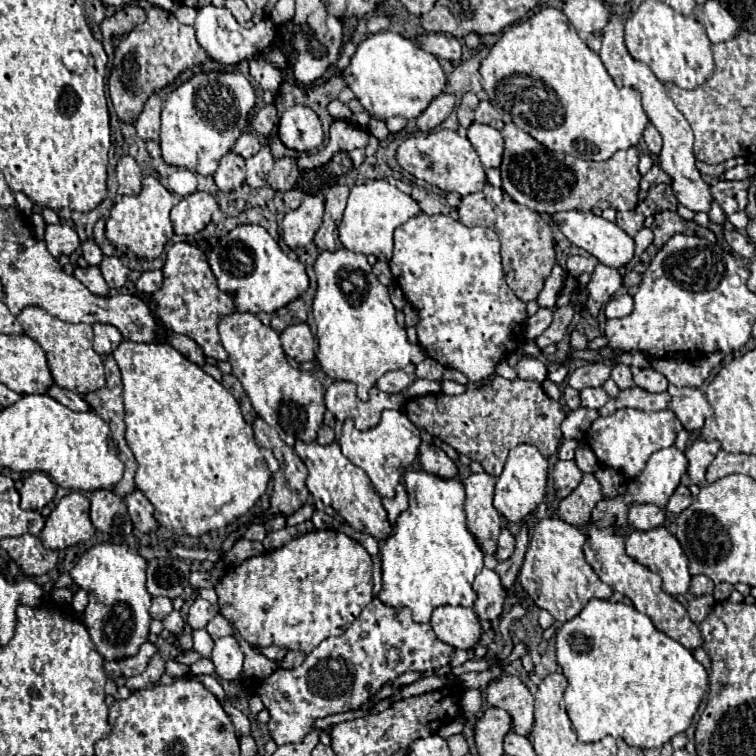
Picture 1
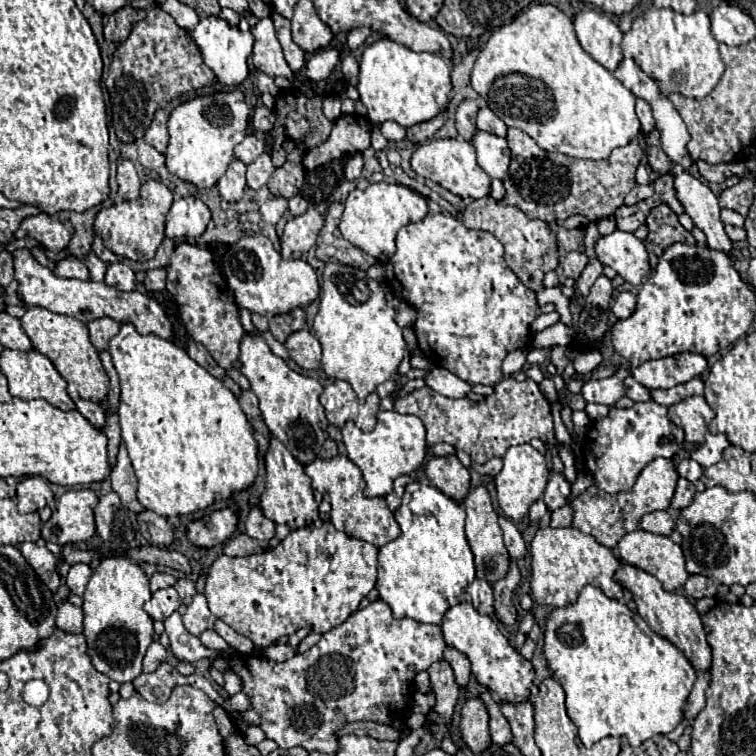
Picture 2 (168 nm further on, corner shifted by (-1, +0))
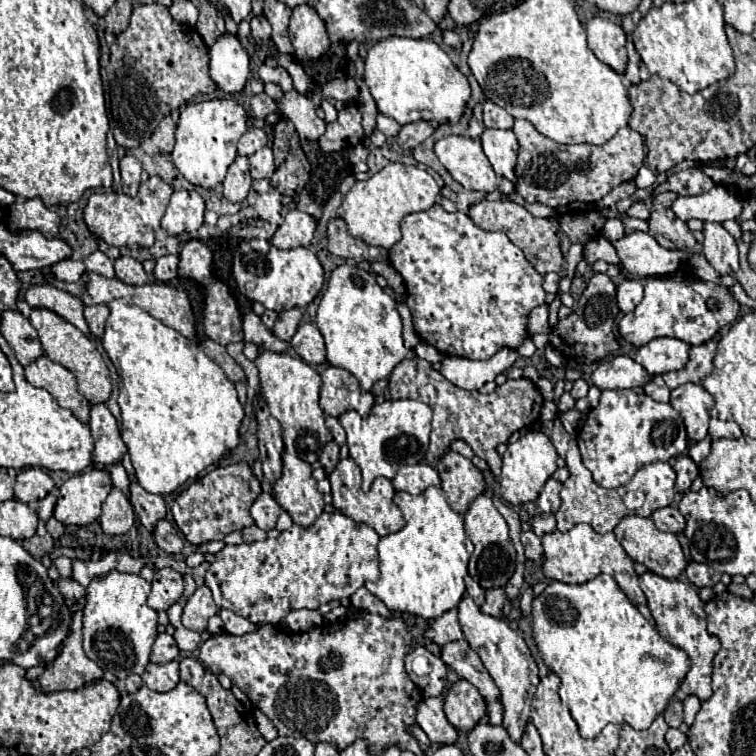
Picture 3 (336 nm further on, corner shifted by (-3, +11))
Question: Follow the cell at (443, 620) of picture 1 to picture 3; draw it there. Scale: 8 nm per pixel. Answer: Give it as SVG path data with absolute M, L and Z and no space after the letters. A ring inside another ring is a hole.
M463 595L457 609L459 609L459 623L463 629L465 641L479 655L485 669L489 671L489 675L493 677L493 681L497 683L497 687L501 691L501 703L505 709L503 727L509 731L513 741L519 741L523 735L523 725L529 719L531 699L539 685L537 663L531 657L527 643L503 619L495 619L491 615L481 613L481 609L473 603L473 599L469 595Z

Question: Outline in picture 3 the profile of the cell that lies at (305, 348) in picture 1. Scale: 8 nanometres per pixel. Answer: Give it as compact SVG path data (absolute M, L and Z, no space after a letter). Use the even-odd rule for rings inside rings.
M301 323L297 333L291 339L291 347L295 353L307 361L309 365L325 363L325 343L323 335L315 323Z

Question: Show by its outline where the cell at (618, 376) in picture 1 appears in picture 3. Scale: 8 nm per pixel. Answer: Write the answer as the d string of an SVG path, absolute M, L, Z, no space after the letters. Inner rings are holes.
M655 375L655 377L651 377L651 381L647 381L645 385L643 385L643 389L645 389L645 393L649 395L649 397L653 397L655 401L663 401L663 403L669 403L669 389L667 389L667 385L663 383L663 379L661 379L661 375Z

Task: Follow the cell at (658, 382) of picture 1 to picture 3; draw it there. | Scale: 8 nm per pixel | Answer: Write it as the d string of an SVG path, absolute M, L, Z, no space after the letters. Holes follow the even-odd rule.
M659 337L659 339L653 339L647 345L643 345L637 351L635 361L639 365L643 365L647 373L663 375L669 371L683 369L689 361L689 351L691 351L691 345L681 339Z

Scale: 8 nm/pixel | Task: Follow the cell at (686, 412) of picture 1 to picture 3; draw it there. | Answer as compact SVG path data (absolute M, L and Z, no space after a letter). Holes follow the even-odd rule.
M695 383L679 385L671 391L671 405L681 413L687 427L687 437L691 441L703 441L707 437L709 411L713 403L713 397Z

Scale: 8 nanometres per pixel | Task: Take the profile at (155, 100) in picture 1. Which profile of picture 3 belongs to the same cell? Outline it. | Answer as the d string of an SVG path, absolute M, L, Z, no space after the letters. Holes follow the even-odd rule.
M171 115L163 117L163 121L159 123L159 127L155 129L155 133L151 135L153 143L163 151L163 153L171 153L173 145L175 145L175 121L171 119Z

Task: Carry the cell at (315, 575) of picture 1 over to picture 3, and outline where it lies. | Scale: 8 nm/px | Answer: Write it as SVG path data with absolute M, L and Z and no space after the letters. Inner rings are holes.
M321 513L311 527L293 525L277 539L265 539L257 543L225 545L215 553L215 561L205 573L205 585L213 593L213 601L221 609L229 609L239 617L259 625L279 625L293 609L319 609L331 601L349 599L367 581L379 579L379 535L363 525L355 523L343 513Z

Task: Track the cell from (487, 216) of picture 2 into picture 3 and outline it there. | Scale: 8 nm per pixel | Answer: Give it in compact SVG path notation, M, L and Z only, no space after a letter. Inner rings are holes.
M481 199L479 203L471 205L469 217L475 221L475 225L479 225L485 231L503 231L509 237L509 241L525 253L527 261L533 265L537 273L547 275L551 271L555 273L561 271L561 263L563 263L563 253L559 247L561 229L553 219L533 217L523 205L515 201L487 201L487 199Z

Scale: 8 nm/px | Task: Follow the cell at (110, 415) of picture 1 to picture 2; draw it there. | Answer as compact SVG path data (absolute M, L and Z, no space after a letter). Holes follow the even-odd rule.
M121 446L119 448L119 454L117 454L117 464L115 468L111 470L111 486L113 486L113 492L117 492L121 496L121 502L135 514L143 512L145 508L139 504L137 500L137 478L135 478L135 472L133 472L133 466L131 466L131 460L127 456L127 450Z

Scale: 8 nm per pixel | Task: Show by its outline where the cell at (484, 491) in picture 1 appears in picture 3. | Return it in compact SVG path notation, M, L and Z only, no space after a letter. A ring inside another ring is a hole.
M479 493L475 497L475 501L469 505L469 509L465 513L465 533L469 535L469 539L475 545L475 551L473 551L471 563L469 563L469 575L483 589L507 585L507 581L511 579L511 575L515 571L515 547L509 539L509 529L507 529L505 519L495 509L491 497L487 497L485 493Z

